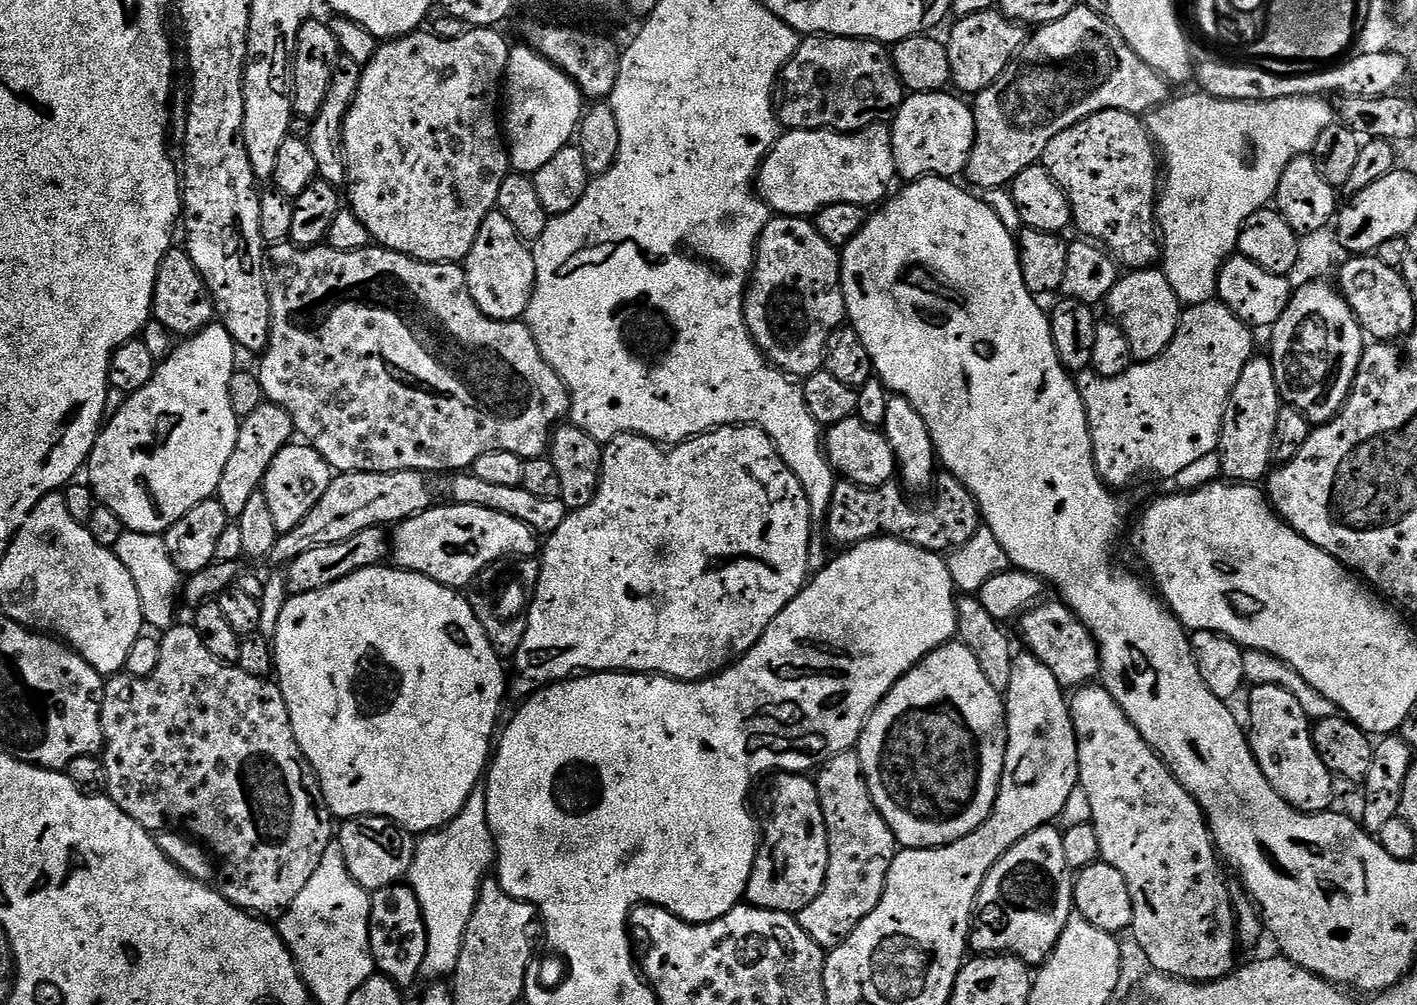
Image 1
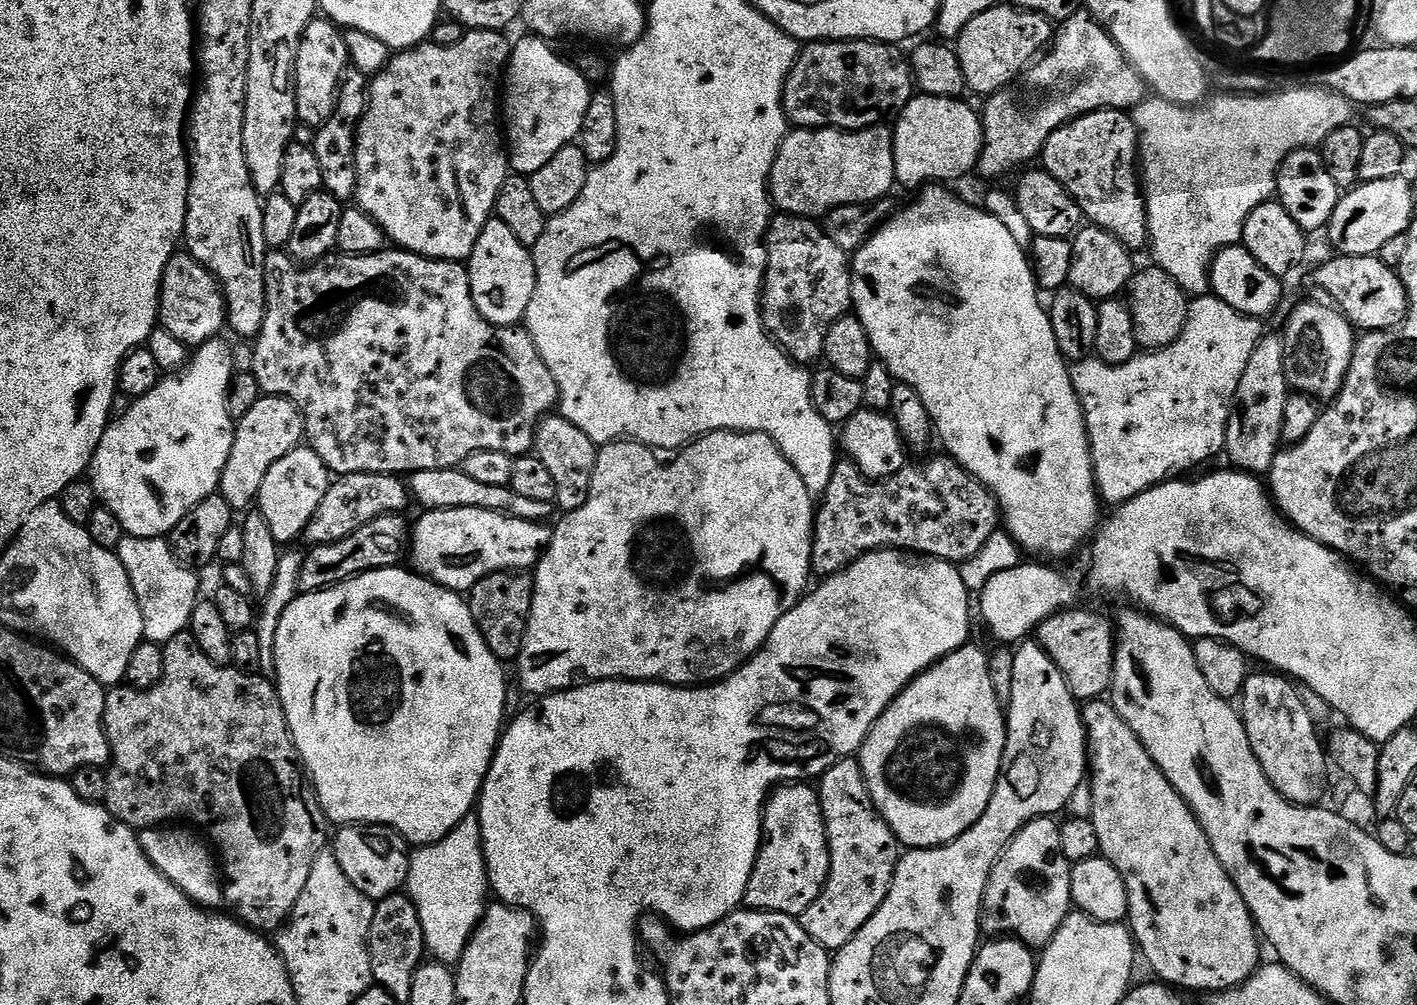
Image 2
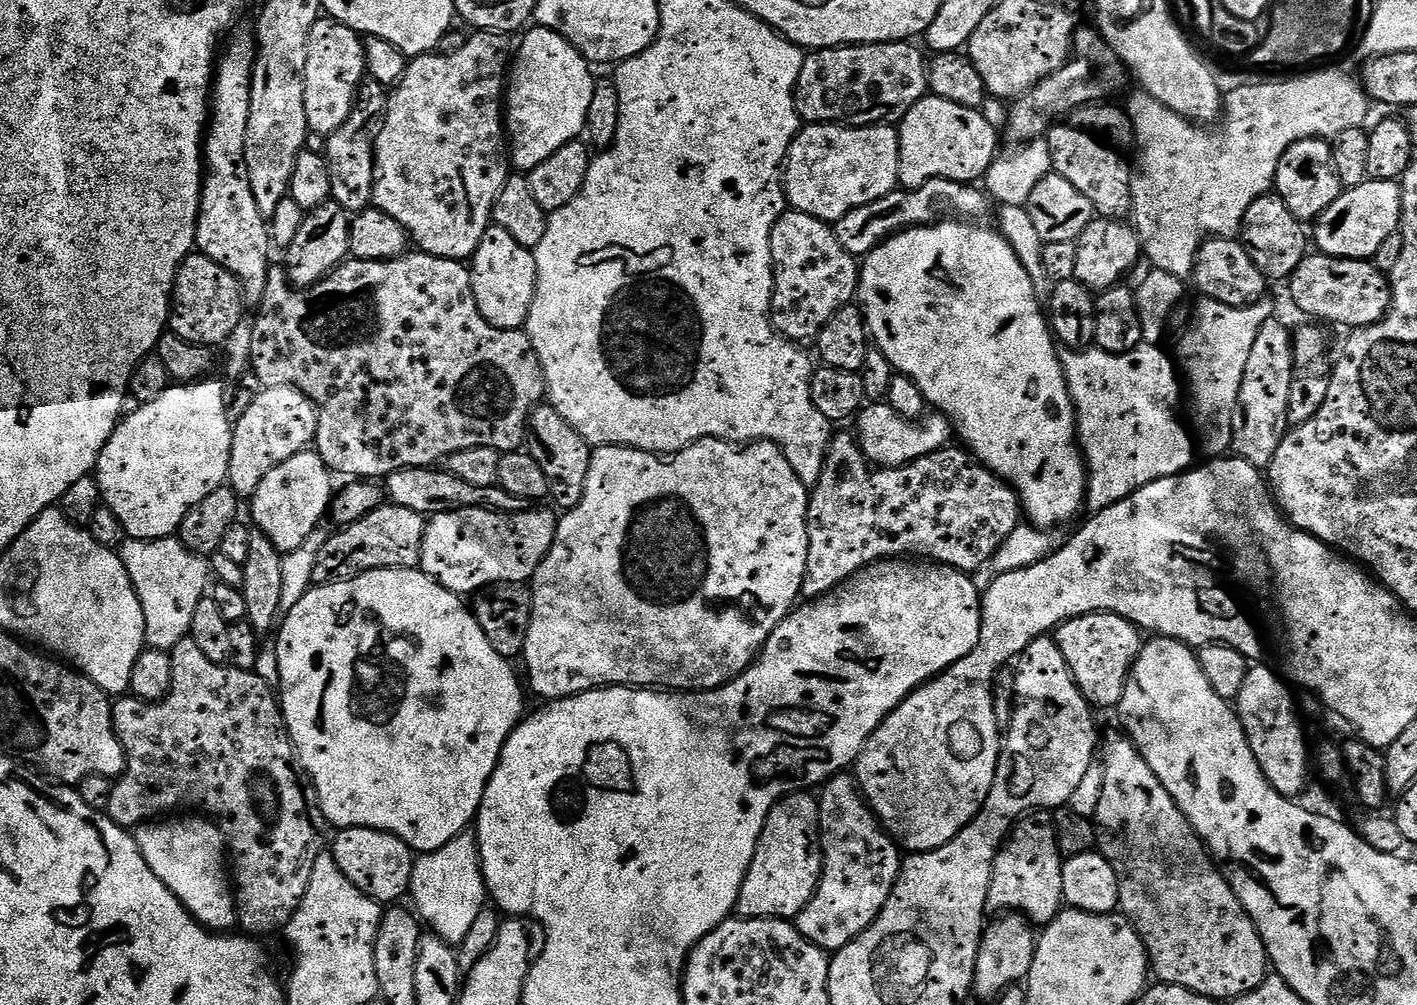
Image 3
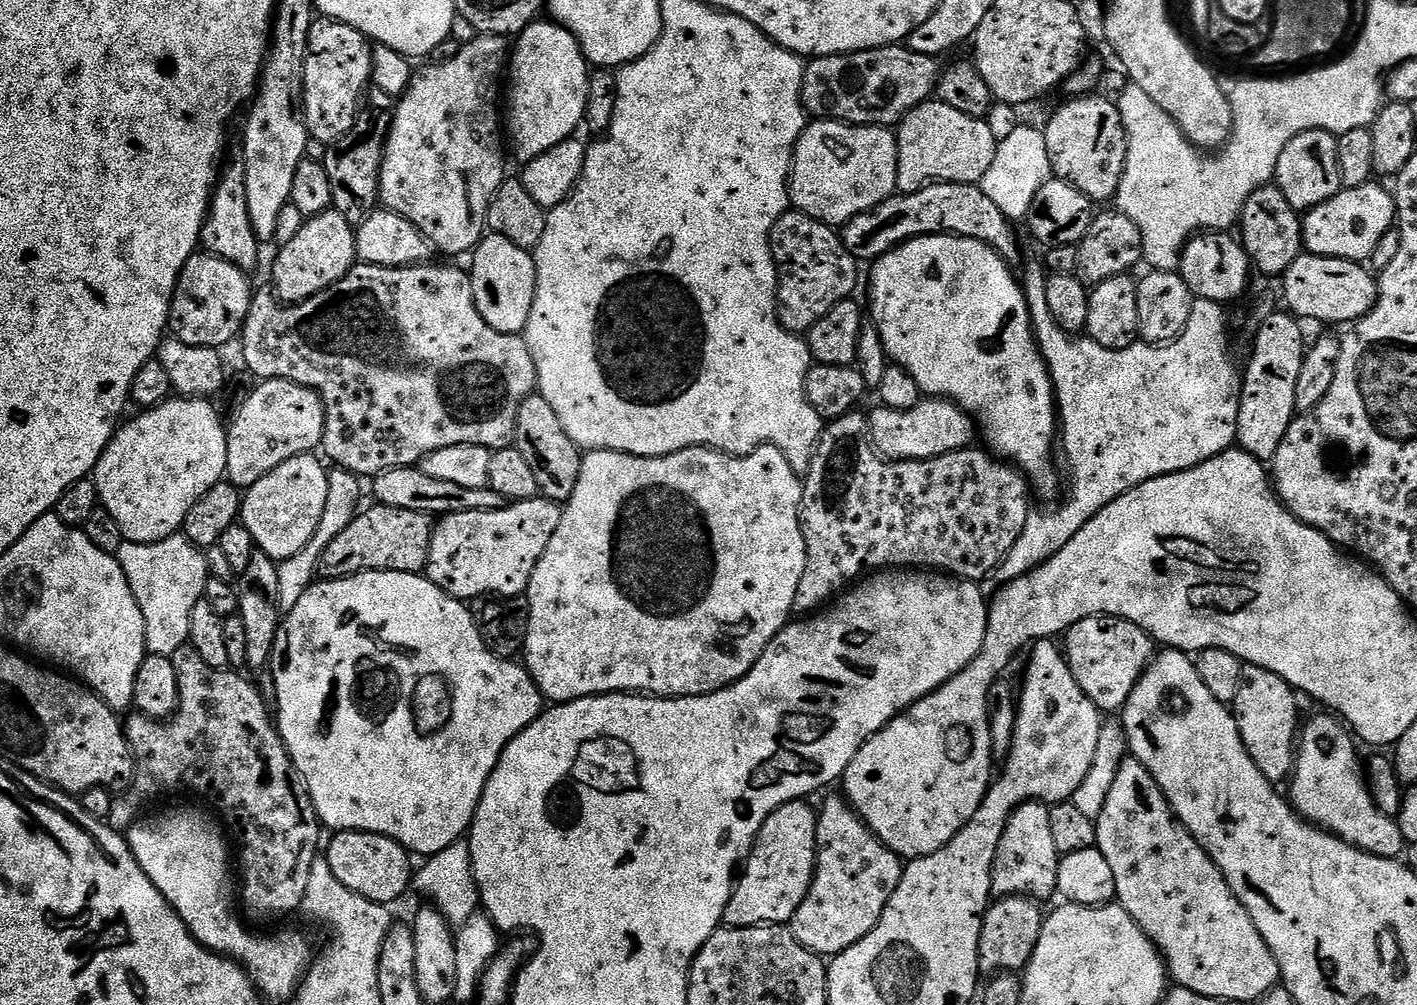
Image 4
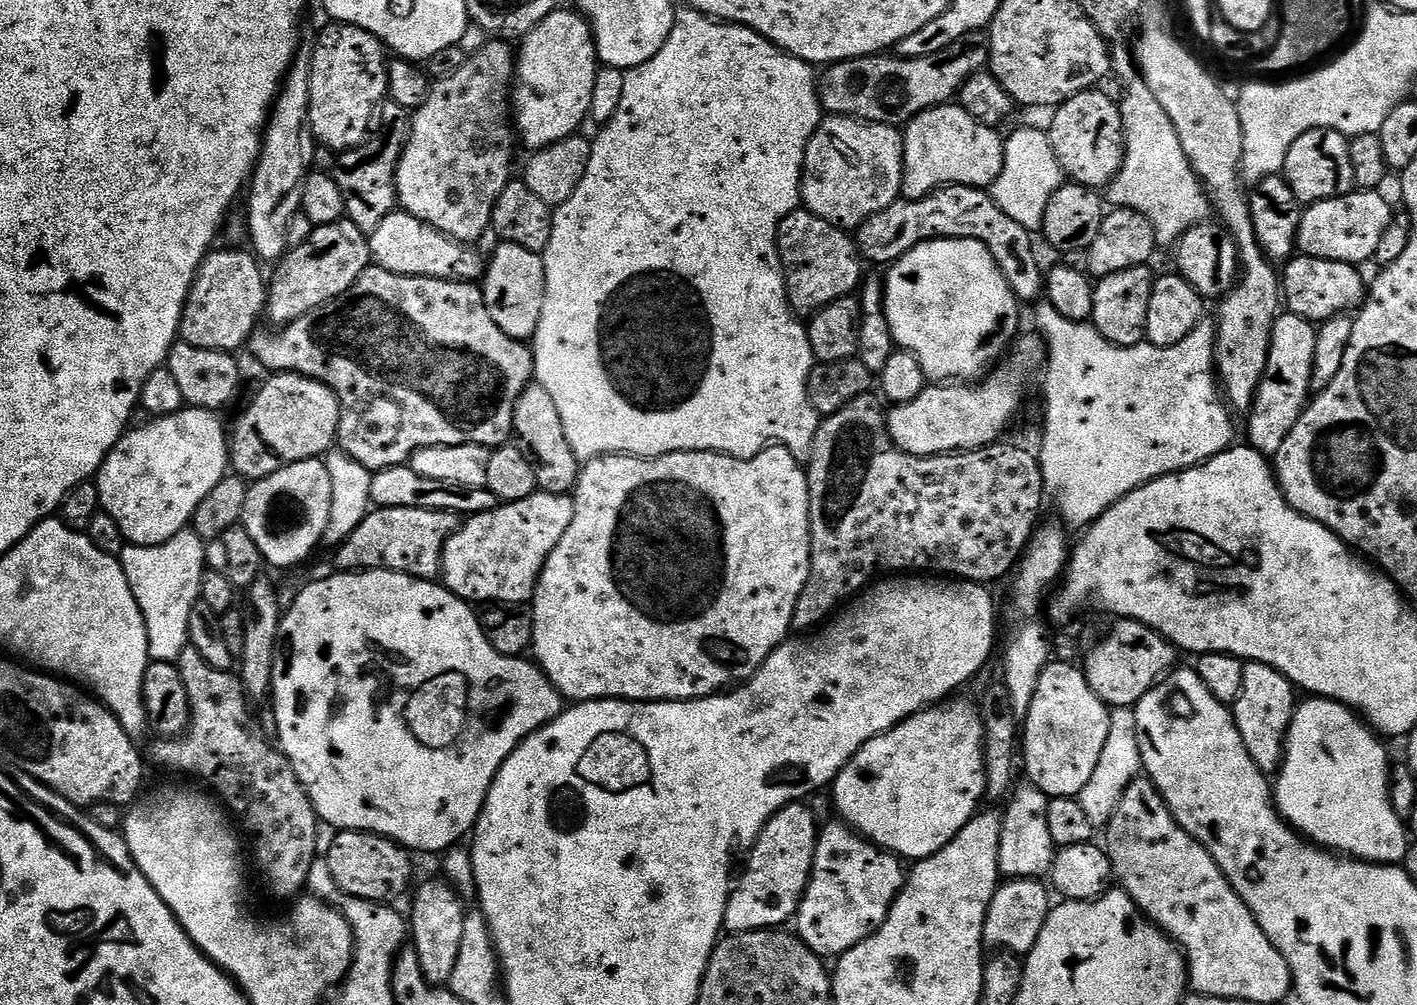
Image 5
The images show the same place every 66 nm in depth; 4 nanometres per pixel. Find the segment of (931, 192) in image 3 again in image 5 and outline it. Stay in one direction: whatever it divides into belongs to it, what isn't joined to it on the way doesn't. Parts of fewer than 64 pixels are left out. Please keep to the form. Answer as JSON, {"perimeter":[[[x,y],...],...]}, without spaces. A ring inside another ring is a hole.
{"perimeter":[[[947,184],[929,196],[917,200],[895,200],[886,210],[878,210],[855,229],[856,249],[861,257],[872,264],[891,266],[902,254],[927,240],[977,240],[990,250],[1006,286],[1021,302],[1041,299],[1045,273],[1040,272],[1036,252],[1032,249],[1033,233],[1020,222],[1014,222],[998,202],[992,200],[991,191],[961,184]]]}

